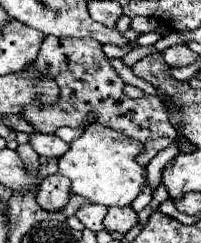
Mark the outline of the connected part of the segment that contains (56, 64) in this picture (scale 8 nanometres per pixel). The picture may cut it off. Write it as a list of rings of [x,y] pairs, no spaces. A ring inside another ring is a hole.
[[[47,35],[41,51],[35,59],[35,65],[41,73],[53,77],[61,87],[61,97],[53,105],[29,105],[21,113],[25,121],[29,121],[35,131],[39,133],[55,133],[59,127],[79,127],[87,125],[85,115],[95,113],[97,123],[119,129],[125,135],[137,139],[143,143],[143,157],[137,157],[137,163],[143,163],[143,167],[149,165],[149,161],[167,145],[171,145],[177,139],[177,131],[171,127],[167,111],[159,97],[141,97],[141,99],[129,99],[123,93],[125,83],[115,73],[115,69],[109,65],[101,43],[97,43],[91,37],[53,37]]]

